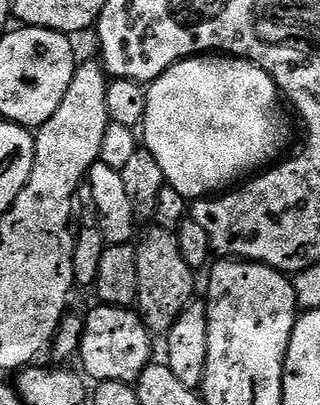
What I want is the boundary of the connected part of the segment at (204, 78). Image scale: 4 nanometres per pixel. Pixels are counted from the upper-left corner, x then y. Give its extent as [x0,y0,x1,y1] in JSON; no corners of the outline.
[143,54,289,198]

